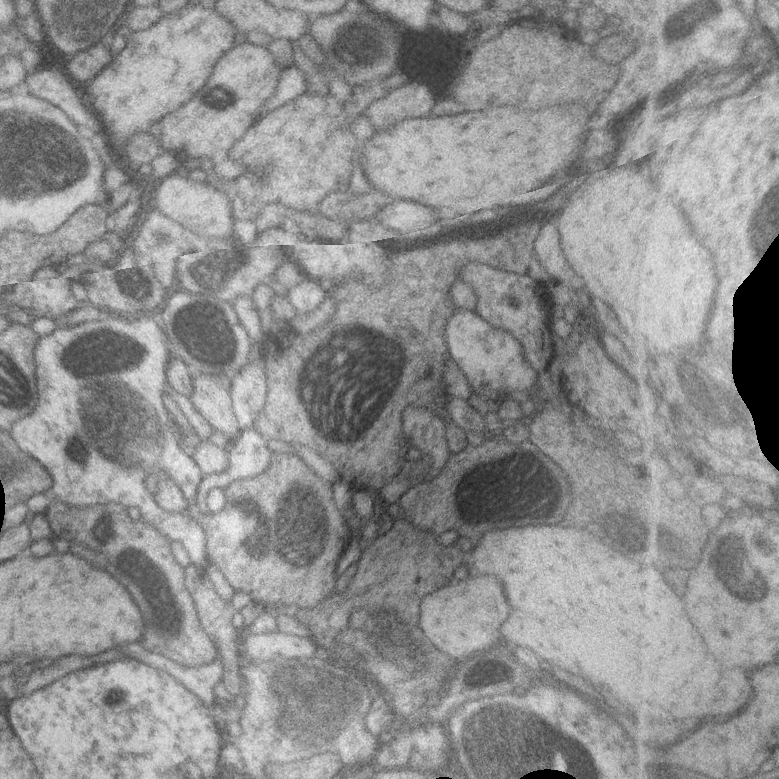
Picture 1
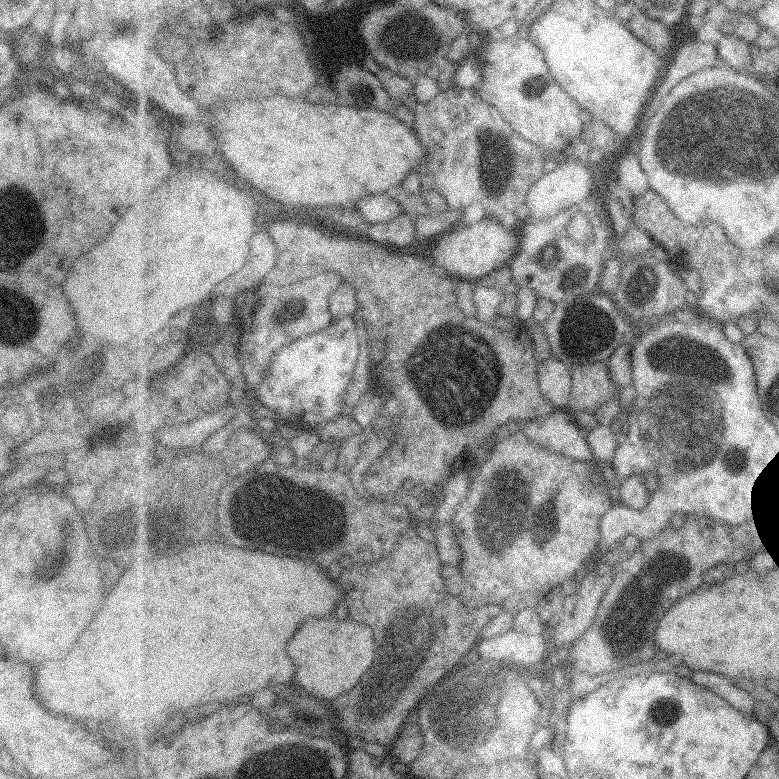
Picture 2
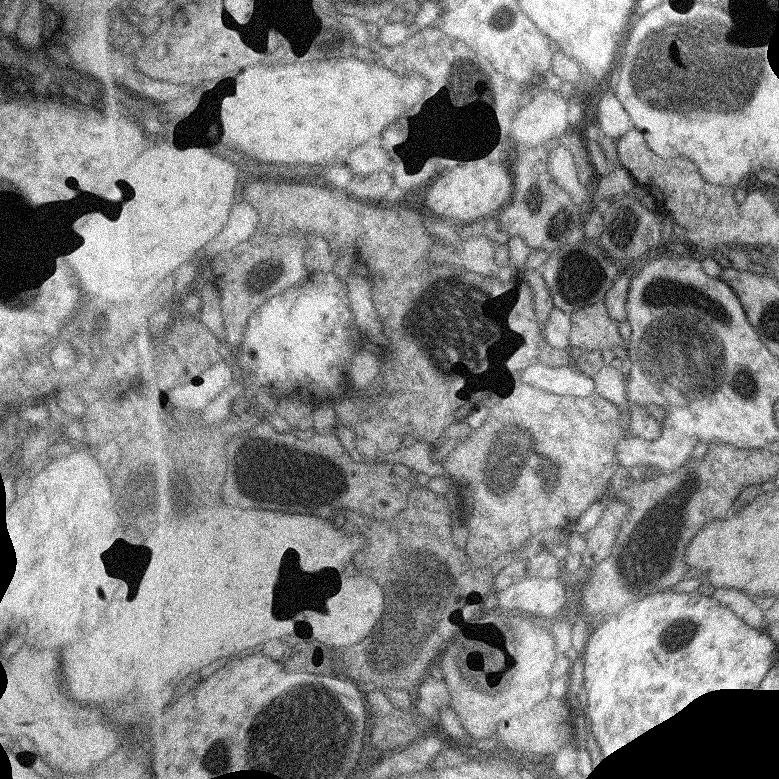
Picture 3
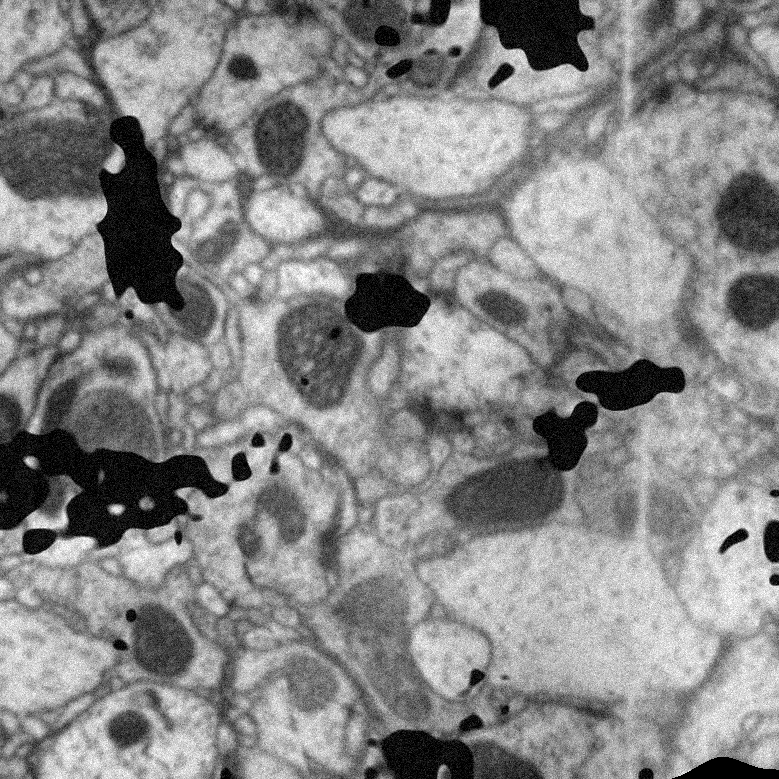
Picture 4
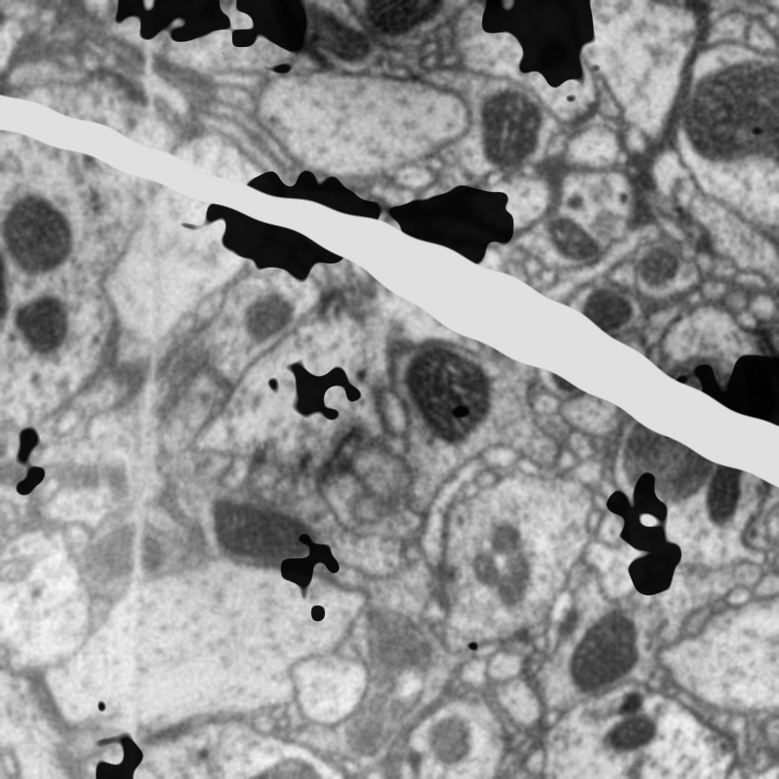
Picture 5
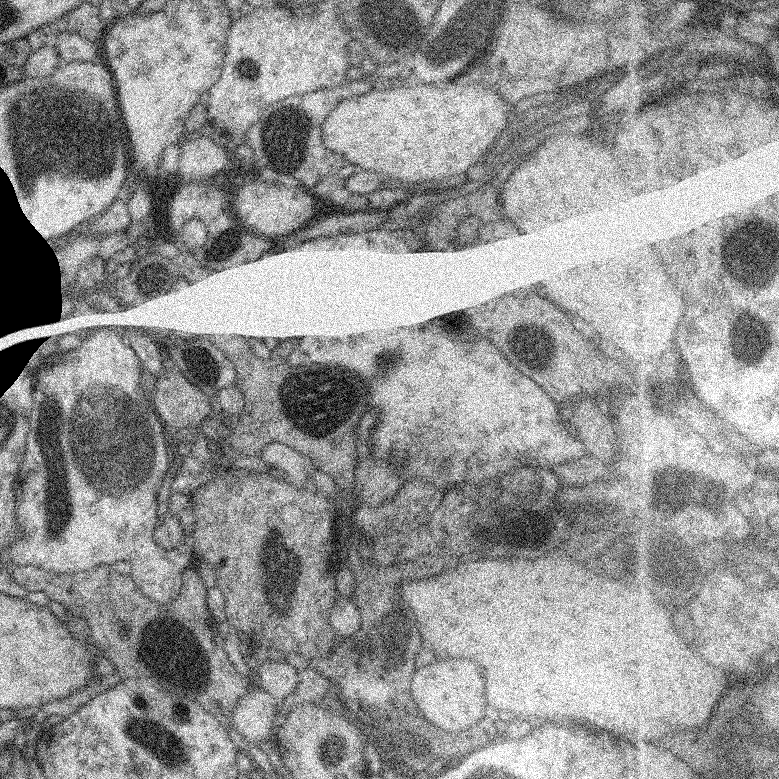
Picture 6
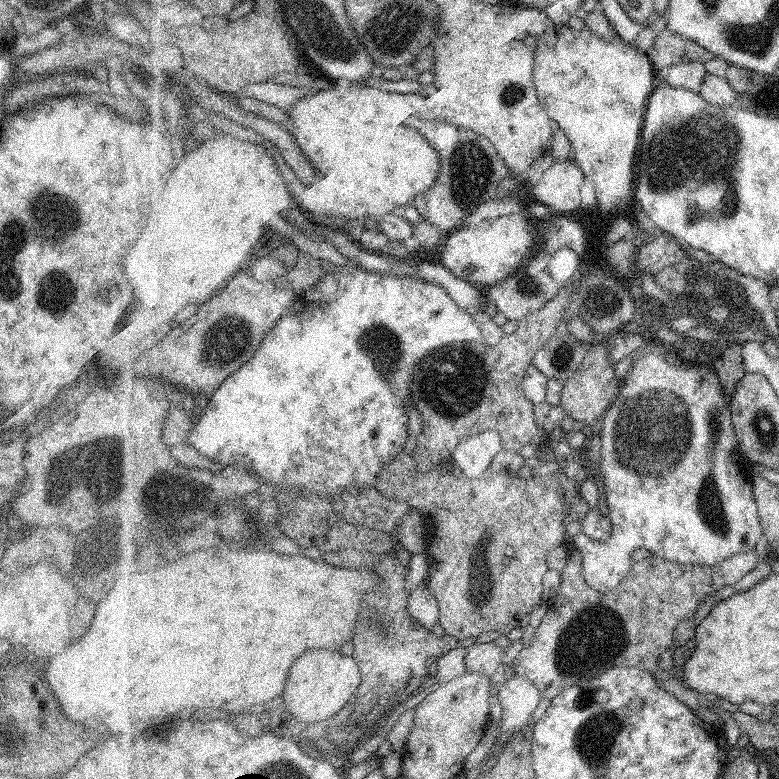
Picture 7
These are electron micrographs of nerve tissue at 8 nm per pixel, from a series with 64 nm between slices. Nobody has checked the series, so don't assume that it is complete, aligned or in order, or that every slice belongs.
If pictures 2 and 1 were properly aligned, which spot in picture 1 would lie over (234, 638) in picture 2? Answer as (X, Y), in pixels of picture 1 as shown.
(557, 610)

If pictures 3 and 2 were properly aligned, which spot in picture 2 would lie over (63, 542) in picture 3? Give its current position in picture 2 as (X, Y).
(33, 574)

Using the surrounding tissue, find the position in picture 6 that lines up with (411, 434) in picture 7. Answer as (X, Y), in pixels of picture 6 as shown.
(357, 444)

